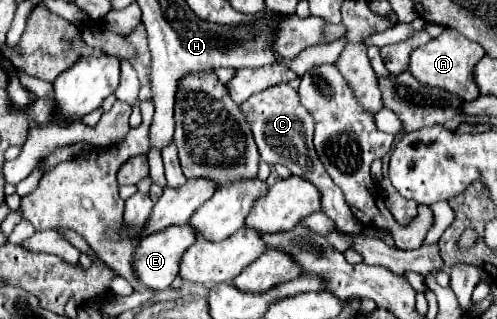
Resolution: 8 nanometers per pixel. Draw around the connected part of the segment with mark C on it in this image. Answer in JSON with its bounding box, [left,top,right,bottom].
[240,82,362,234]

